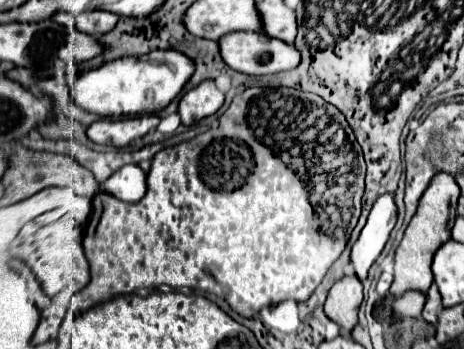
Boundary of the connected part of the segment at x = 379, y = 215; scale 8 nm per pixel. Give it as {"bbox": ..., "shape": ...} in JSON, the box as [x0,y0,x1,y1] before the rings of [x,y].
{"bbox":[352,193,398,279],"shape":[[[394,193],[380,195],[380,199],[376,199],[368,215],[368,221],[358,241],[352,245],[352,265],[354,265],[354,273],[360,279],[368,275],[370,265],[382,253],[396,221],[398,221],[398,207],[394,201]]]}

